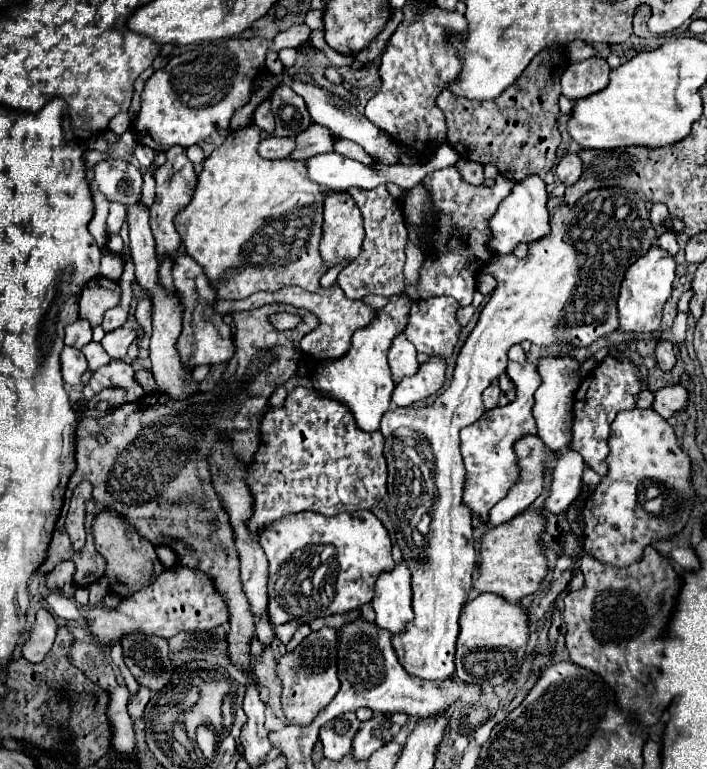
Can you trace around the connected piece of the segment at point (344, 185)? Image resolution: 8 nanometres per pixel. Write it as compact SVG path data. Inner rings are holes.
M443 144L431 158L427 158L427 162L417 162L413 166L405 166L405 164L395 164L395 166L381 166L381 164L373 164L373 166L365 166L359 164L355 160L349 160L337 152L329 152L329 154L319 154L309 158L309 176L313 182L317 182L321 188L325 190L349 190L349 188L361 188L361 190L373 190L381 184L393 182L405 190L411 190L413 186L417 186L427 172L433 172L437 168L447 168L451 164L455 164L459 160L457 152L447 144Z

